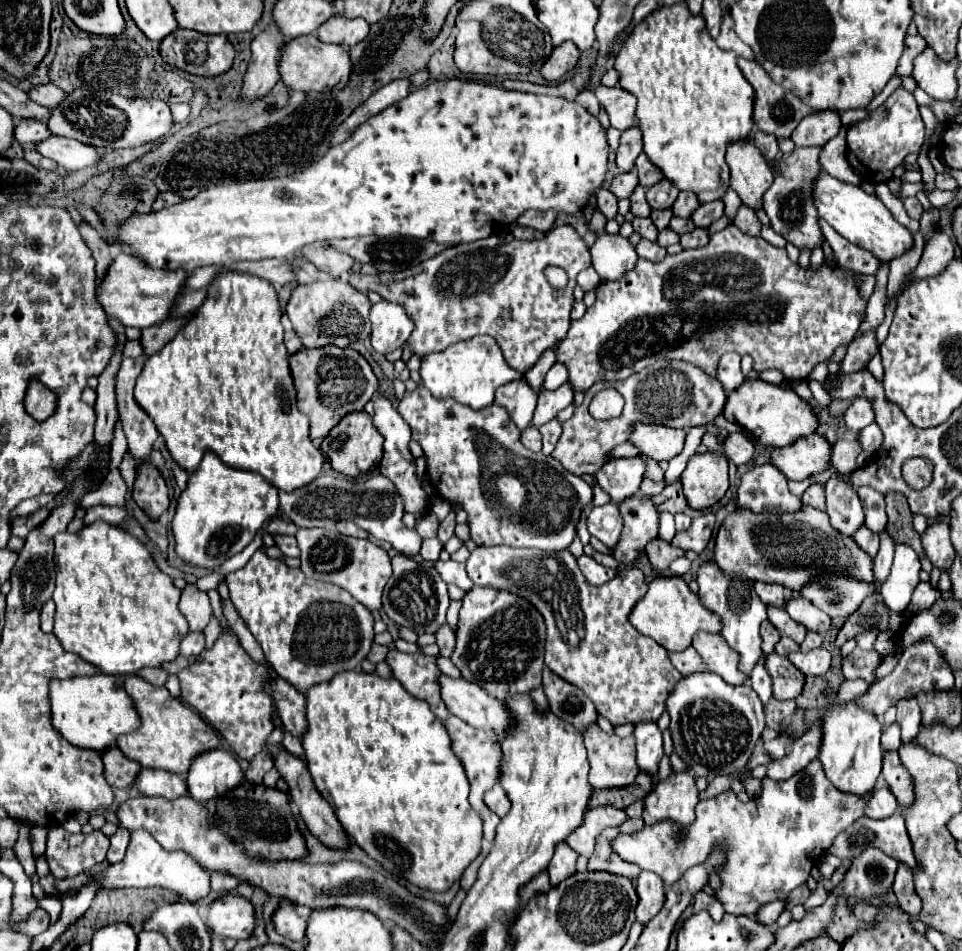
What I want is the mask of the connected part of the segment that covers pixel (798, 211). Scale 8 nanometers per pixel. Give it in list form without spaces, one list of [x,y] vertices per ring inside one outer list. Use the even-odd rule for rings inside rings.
[[[794,148],[790,154],[780,158],[778,176],[774,178],[774,184],[766,190],[762,198],[762,208],[770,218],[772,228],[782,234],[788,242],[792,242],[798,248],[810,248],[822,244],[822,230],[818,226],[818,212],[812,202],[812,186],[822,170],[818,162],[820,148]]]

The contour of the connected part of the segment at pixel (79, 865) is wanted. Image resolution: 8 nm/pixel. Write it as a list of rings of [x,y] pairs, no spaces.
[[[60,826],[50,828],[46,858],[54,878],[70,878],[94,870],[106,860],[110,840],[94,830],[90,834],[70,834]]]

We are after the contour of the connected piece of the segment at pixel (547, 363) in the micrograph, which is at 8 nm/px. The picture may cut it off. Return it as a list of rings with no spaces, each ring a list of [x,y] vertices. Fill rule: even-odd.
[[[550,348],[548,352],[544,352],[544,356],[540,356],[540,360],[524,374],[524,378],[528,380],[528,384],[540,392],[540,386],[544,382],[544,376],[548,372],[548,368],[552,368],[552,364],[556,364],[556,348]]]

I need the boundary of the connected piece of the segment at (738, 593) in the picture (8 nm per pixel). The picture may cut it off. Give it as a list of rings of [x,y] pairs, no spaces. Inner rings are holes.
[[[710,560],[706,564],[702,564],[698,568],[698,574],[696,574],[696,582],[700,586],[698,590],[698,596],[700,596],[700,602],[716,612],[720,618],[722,618],[722,636],[724,640],[736,650],[740,652],[740,670],[750,674],[752,668],[756,666],[756,662],[760,660],[762,656],[762,650],[760,650],[760,624],[766,620],[766,606],[764,602],[756,596],[752,584],[754,580],[748,580],[748,576],[732,576],[732,574],[726,574],[726,572],[720,572],[720,568],[716,568],[716,564]]]

